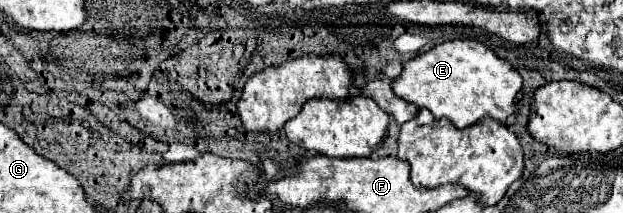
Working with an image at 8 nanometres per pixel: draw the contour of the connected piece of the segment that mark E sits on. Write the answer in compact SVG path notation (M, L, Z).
M453 39L415 55L403 63L403 71L393 79L393 93L407 103L429 109L433 117L447 117L463 129L483 117L505 121L515 111L515 95L521 89L521 75L515 73L489 47L469 39Z

